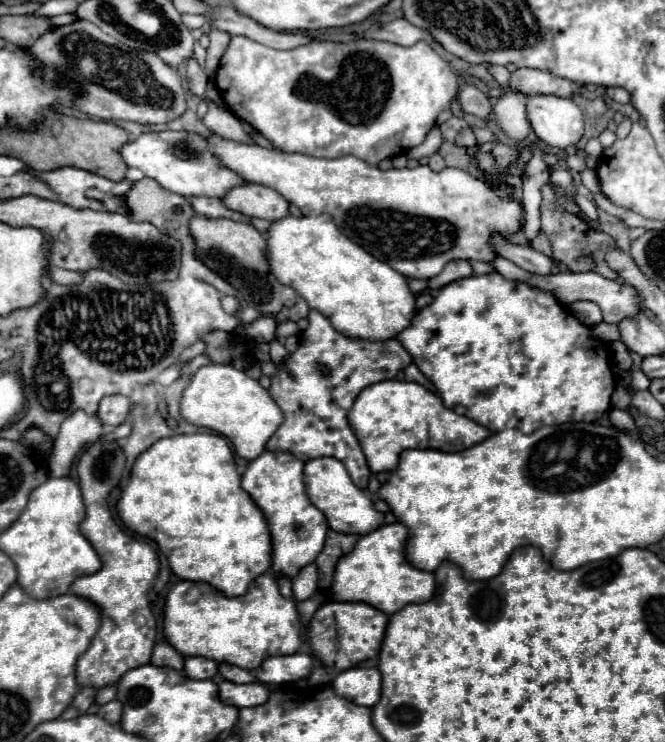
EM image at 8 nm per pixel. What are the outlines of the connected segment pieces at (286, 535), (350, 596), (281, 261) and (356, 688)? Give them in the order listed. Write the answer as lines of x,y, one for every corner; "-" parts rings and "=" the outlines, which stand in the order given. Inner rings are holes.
264,451
258,459
248,463
246,473
242,475
242,487
268,519
274,545
272,573
294,577
304,565
314,563
316,555
324,547
328,523
324,513
316,509
306,495
304,461
286,451
=
402,523
382,525
380,529
374,529
372,533
362,535
358,539
354,551
344,555
336,565
334,583
332,583
332,599
334,601
364,601
364,603
368,603
388,615
400,611
408,603
430,601
434,595
434,589
436,589
434,573
428,573
428,571
422,571
422,569
416,569
414,565
410,565
410,561
406,559
406,553
404,553
406,537
408,537
408,529
=
330,215
282,217
270,223
266,235
266,261
272,275
318,309
348,337
372,337
380,341
394,337
412,321
416,297
408,289
406,277
384,261
378,261
360,245
350,241
=
352,667
340,671
334,677
332,687
340,697
346,697
356,705
372,707
380,699
382,677
376,667

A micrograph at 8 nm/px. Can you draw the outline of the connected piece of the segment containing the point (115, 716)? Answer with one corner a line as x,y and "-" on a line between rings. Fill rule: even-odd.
114,699
114,701
106,703
106,705
100,705
98,713
100,713
100,717
108,717
108,721
116,721
116,723
120,723
120,715
122,715
122,703

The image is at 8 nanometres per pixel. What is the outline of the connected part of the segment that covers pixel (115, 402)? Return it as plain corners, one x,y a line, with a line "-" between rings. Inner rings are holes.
106,395
100,401
98,417
106,425
120,425
128,419
130,409
132,409
132,401
128,397
124,397
124,395

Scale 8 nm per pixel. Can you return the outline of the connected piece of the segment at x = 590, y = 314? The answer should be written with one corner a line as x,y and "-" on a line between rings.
578,301
576,305
570,305
570,313
572,313
582,325
586,325
586,327
592,327
592,325
596,325
596,323
602,321
600,309
598,309
594,303
590,303
590,301

